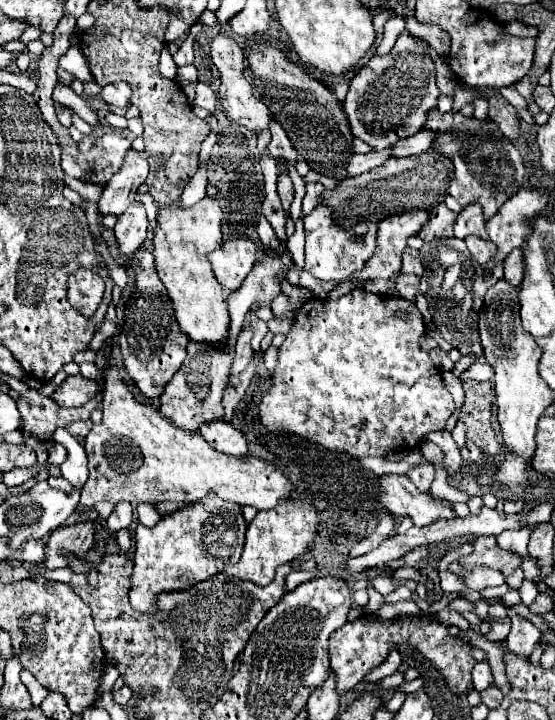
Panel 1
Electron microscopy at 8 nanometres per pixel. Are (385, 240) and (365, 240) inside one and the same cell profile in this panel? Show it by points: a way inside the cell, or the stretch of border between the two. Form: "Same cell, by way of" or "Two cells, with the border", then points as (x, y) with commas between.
Two cells, with the border (350, 277), (352, 273), (363, 269), (364, 263), (372, 256), (373, 250), (376, 248), (377, 224)

